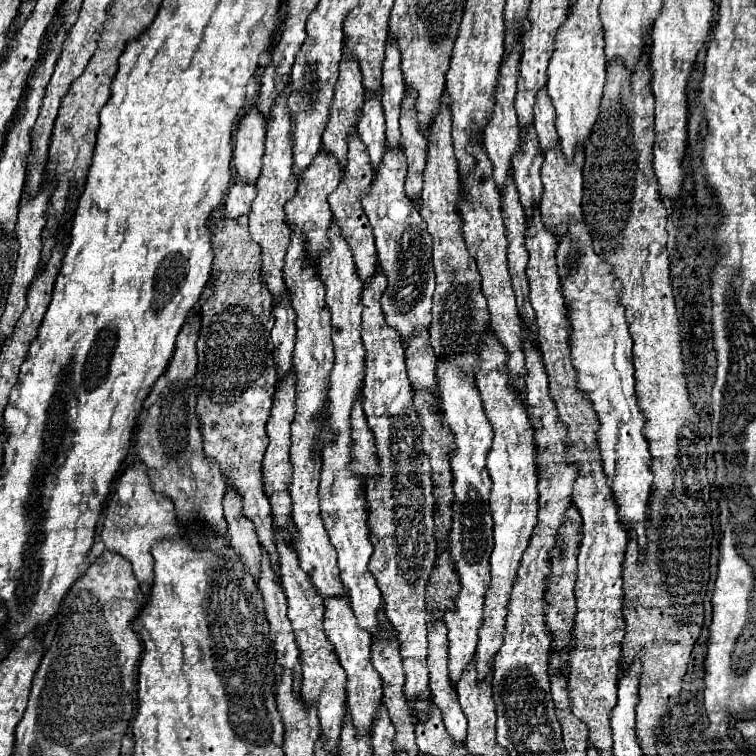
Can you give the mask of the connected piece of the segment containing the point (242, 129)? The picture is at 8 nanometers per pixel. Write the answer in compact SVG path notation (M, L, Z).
M251 108L237 126L235 134L235 150L233 150L233 166L235 176L241 184L255 186L261 172L261 156L265 150L265 120Z

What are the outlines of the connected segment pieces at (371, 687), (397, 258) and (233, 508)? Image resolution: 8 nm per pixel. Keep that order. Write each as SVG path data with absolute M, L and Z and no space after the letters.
M329 598L325 600L325 634L327 640L333 644L333 650L339 658L339 664L343 666L347 674L347 710L355 726L355 736L363 738L369 736L373 730L375 714L379 712L383 704L383 692L381 692L381 678L371 666L371 636L365 634L365 630L359 630L357 620L353 616L353 610L349 606L349 600Z
M387 148L387 154L383 156L383 162L371 182L371 190L363 198L363 208L375 234L379 268L387 276L387 288L381 296L385 322L397 330L401 342L407 342L407 338L411 338L415 332L429 328L431 300L435 290L431 236L419 210L405 196L403 190L405 178L407 178L405 154L401 150L393 152Z
M227 490L225 494L225 518L229 524L229 542L231 548L239 554L245 570L259 580L261 574L261 546L255 538L255 530L253 530L253 522L241 516L239 510L239 498L235 498L233 490Z

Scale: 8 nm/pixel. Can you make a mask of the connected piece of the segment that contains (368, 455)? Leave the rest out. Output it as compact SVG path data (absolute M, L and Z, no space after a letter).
M359 398L359 402L355 402L355 410L351 410L351 430L355 434L355 462L351 462L351 470L355 470L359 476L369 476L379 474L379 464L361 402L363 398Z

